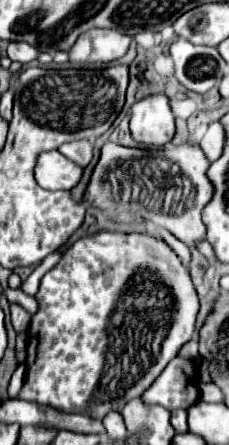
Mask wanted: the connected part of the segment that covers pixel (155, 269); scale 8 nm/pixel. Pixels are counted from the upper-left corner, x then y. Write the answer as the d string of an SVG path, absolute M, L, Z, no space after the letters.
M109 230L71 244L61 262L41 278L35 300L39 308L27 328L27 374L19 398L99 420L109 410L121 412L125 402L139 398L153 384L177 350L191 340L199 310L189 270L163 240Z

